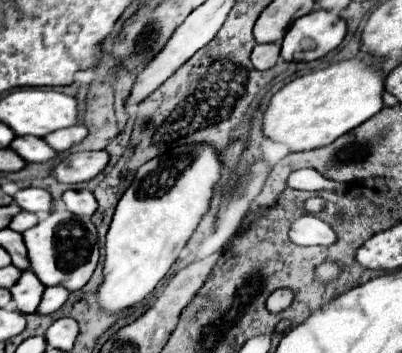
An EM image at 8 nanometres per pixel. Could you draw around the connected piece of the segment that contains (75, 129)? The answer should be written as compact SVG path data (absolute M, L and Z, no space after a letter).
M76 124L76 126L70 126L70 128L62 128L62 130L54 130L50 134L44 136L44 140L58 152L62 150L68 150L72 148L74 144L82 142L86 138L86 128L82 124Z

